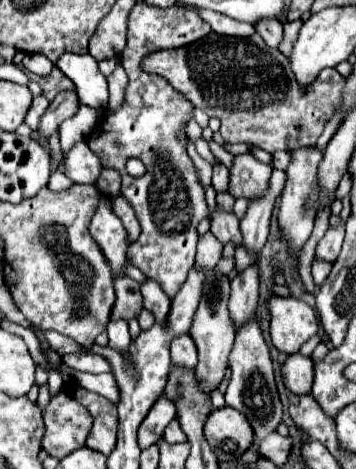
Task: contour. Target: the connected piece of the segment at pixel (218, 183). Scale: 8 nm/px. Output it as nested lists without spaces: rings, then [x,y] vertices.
[[[219,163],[219,167],[213,167],[213,181],[211,181],[211,185],[213,185],[213,189],[217,193],[227,191],[227,187],[229,187],[229,171],[221,163]]]

